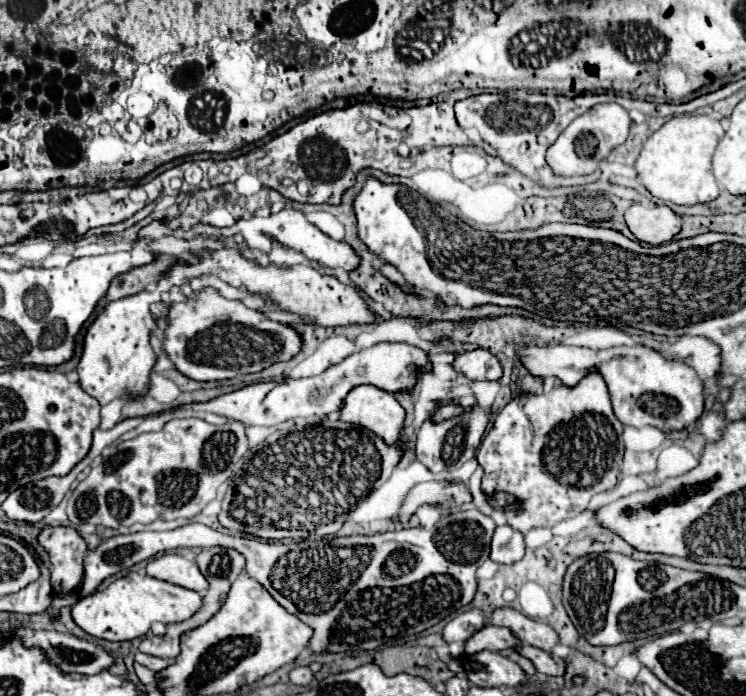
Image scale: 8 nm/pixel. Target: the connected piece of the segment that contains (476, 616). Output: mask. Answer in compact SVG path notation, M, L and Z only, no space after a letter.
M472 608L468 612L462 612L460 616L456 616L452 622L446 624L444 628L444 640L446 642L456 642L456 640L468 640L472 638L478 630L482 630L486 624L484 612L478 608Z

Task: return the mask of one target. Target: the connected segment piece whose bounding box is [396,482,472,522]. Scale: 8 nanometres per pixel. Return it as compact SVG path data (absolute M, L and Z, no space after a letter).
M422 482L422 484L416 484L408 492L406 504L402 506L396 520L406 522L408 516L414 514L414 510L424 504L430 504L430 506L436 504L442 510L452 510L452 508L458 508L458 506L470 502L470 500L472 500L470 492L458 482Z

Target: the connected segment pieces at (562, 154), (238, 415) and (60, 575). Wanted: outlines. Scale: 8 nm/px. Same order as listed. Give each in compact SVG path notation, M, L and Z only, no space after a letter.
M600 104L576 118L548 148L546 162L556 176L586 176L600 168L600 162L610 156L614 148L626 142L630 130L630 116L618 104Z
M380 342L380 344L374 344L374 346L366 348L366 350L360 350L360 352L352 354L352 356L348 356L346 360L342 360L342 362L340 362L340 364L336 364L336 366L330 366L330 368L328 368L324 374L320 374L320 376L312 376L312 378L304 378L304 380L290 380L290 382L282 382L286 378L282 378L282 380L266 381L280 383L276 384L272 390L270 390L270 386L268 386L268 384L252 384L252 386L240 388L240 390L236 390L236 392L230 392L230 394L218 396L218 398L214 398L214 400L210 400L210 402L204 402L204 404L192 404L190 408L192 408L192 410L204 410L204 412L222 414L222 416L226 416L228 420L238 420L238 422L242 422L244 426L276 426L276 429L273 429L272 431L282 432L282 430L286 430L286 424L288 424L288 422L294 422L294 420L298 420L298 418L312 418L312 416L322 418L321 416L328 416L330 412L338 412L338 410L342 410L342 406L344 406L344 400L346 400L348 392L350 392L350 390L354 390L356 386L362 386L362 384L374 384L376 388L386 390L386 392L390 392L390 394L394 394L394 392L410 392L410 390L416 386L416 376L418 376L418 372L420 372L420 370L428 370L428 368L430 368L430 360L428 360L428 354L426 354L422 348L412 346L412 344L404 344L404 342Z
M46 526L40 532L40 544L50 554L52 560L52 588L57 595L76 590L80 586L82 560L86 542L78 536L74 528L50 528Z

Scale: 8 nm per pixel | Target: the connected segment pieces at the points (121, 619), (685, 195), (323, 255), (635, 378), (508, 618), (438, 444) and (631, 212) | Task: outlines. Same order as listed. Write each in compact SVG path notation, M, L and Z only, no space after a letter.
M130 572L114 580L108 588L98 590L86 598L80 598L74 604L72 612L74 612L74 622L94 638L134 640L146 636L146 632L154 622L164 622L164 624L182 622L190 618L200 606L202 598L194 590L186 590L170 582Z
M674 116L646 140L636 160L640 182L652 196L664 202L680 206L712 202L720 194L720 186L712 174L712 156L722 138L722 124L710 116Z
M286 206L282 212L272 214L272 216L268 214L268 216L252 216L252 218L246 218L246 220L238 220L232 228L214 228L214 226L198 224L188 232L174 230L174 236L184 238L184 240L194 240L194 238L200 238L200 236L208 236L210 240L226 240L226 238L232 238L232 236L238 236L238 234L244 238L244 242L250 250L260 250L264 254L270 252L272 242L280 242L284 248L302 252L308 260L312 260L312 262L316 262L324 268L342 268L346 272L352 272L360 266L360 256L354 252L352 246L348 246L346 242L332 240L330 236L320 232L314 224L310 224L302 212L298 212L290 206Z
M524 344L516 348L516 356L532 376L536 378L554 376L568 388L578 386L578 382L584 376L600 372L610 390L614 414L626 426L634 428L654 426L666 434L672 430L684 430L702 416L706 406L704 382L696 374L696 370L686 362L664 358L660 352L646 346L592 350L566 344L548 344L548 346Z
M500 608L490 616L490 622L496 626L510 628L522 644L536 646L544 652L550 652L558 644L558 632L544 622L536 622L512 608Z
M478 402L454 418L448 418L442 422L432 422L430 418L424 420L422 436L418 436L418 442L416 442L416 458L424 466L428 466L432 472L456 470L466 460L476 456L476 450L480 446L480 440L482 440L482 434L486 430L488 422L490 422L490 410L482 408Z
M632 204L626 210L626 224L636 240L650 246L660 246L670 242L680 232L680 216L676 216L668 206L644 206Z

